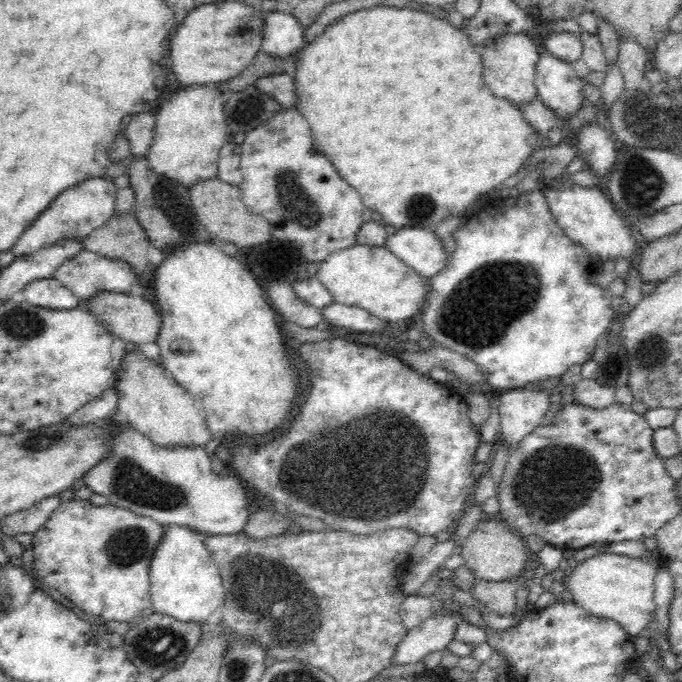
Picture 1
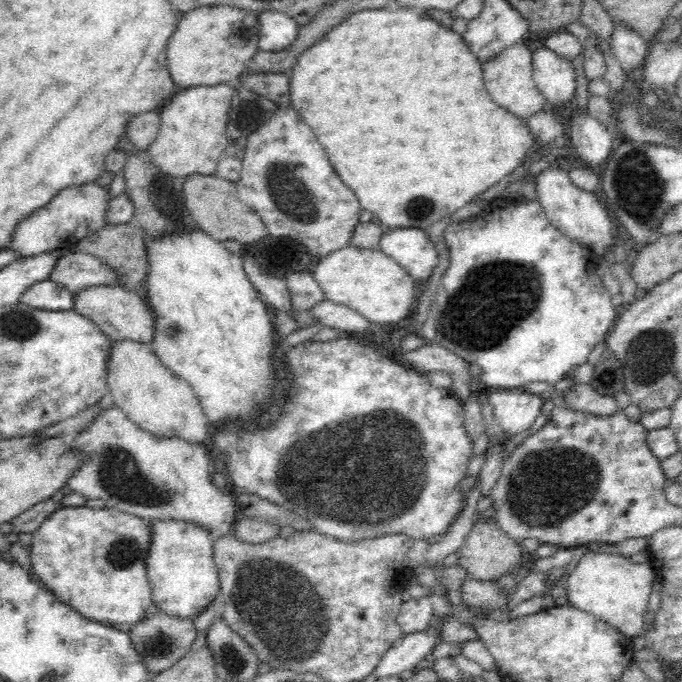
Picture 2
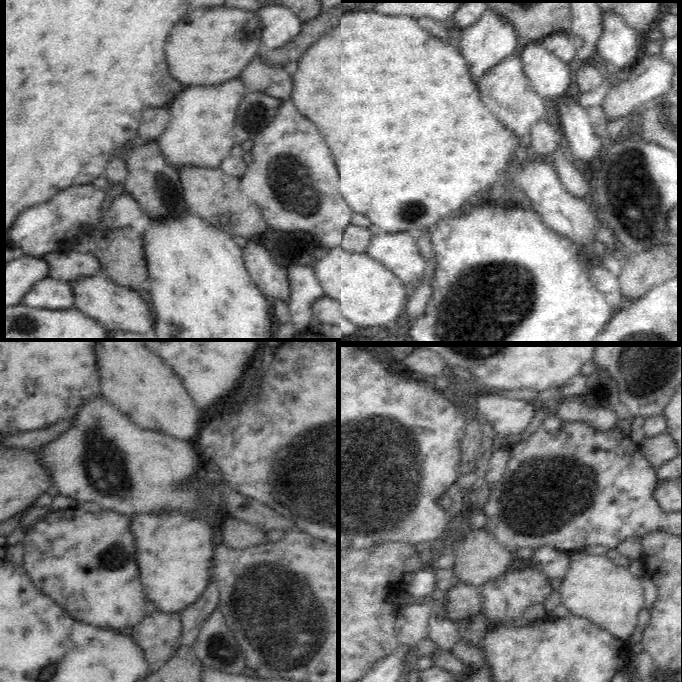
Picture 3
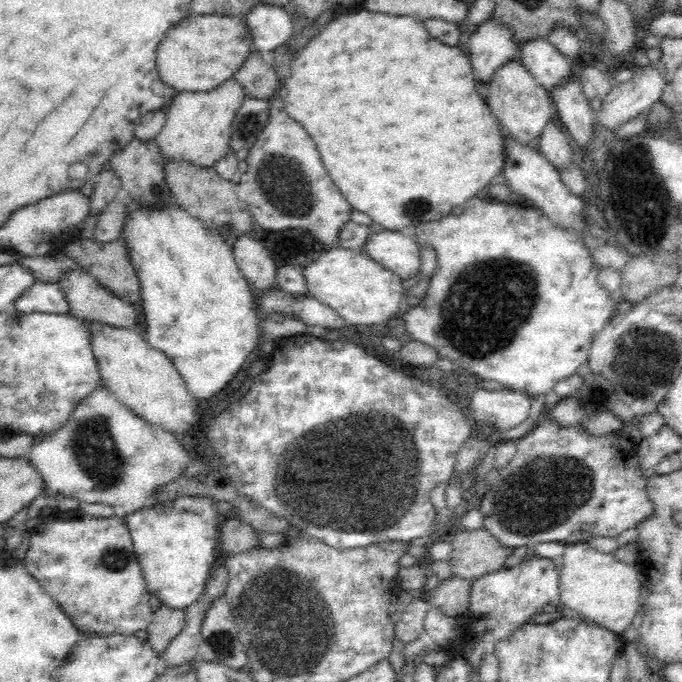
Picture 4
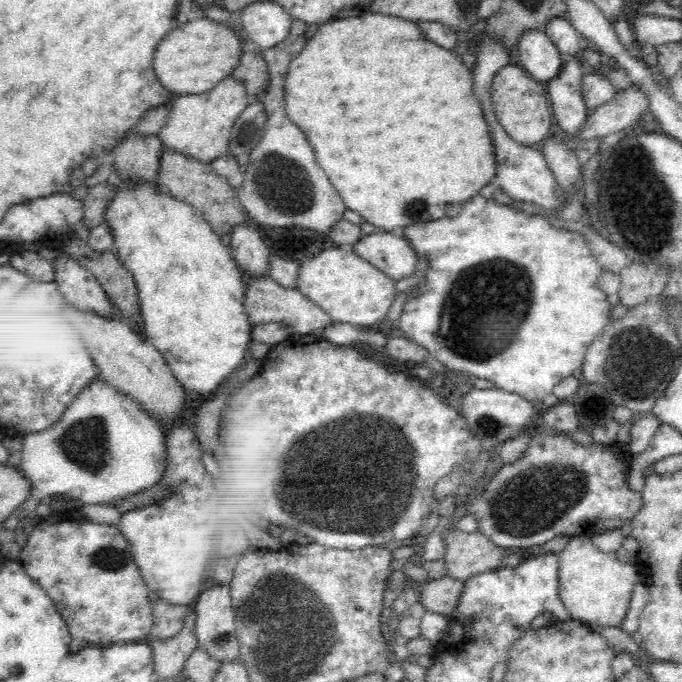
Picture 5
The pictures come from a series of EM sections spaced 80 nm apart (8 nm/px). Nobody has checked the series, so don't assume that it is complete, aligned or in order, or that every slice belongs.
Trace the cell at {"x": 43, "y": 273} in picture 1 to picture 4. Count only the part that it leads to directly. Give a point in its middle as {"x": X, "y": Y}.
{"x": 0, "y": 287}

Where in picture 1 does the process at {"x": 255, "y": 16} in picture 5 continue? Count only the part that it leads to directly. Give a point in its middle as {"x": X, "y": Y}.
{"x": 283, "y": 35}

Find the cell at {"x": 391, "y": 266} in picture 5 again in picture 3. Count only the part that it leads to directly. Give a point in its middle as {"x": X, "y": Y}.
{"x": 400, "y": 251}

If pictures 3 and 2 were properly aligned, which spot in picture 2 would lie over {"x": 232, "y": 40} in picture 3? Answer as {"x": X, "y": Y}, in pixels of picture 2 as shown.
{"x": 227, "y": 43}

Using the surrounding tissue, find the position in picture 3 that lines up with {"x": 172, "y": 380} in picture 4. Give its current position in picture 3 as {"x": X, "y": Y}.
{"x": 167, "y": 380}

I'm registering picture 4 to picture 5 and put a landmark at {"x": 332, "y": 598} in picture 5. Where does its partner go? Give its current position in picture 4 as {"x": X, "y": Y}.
{"x": 332, "y": 598}

